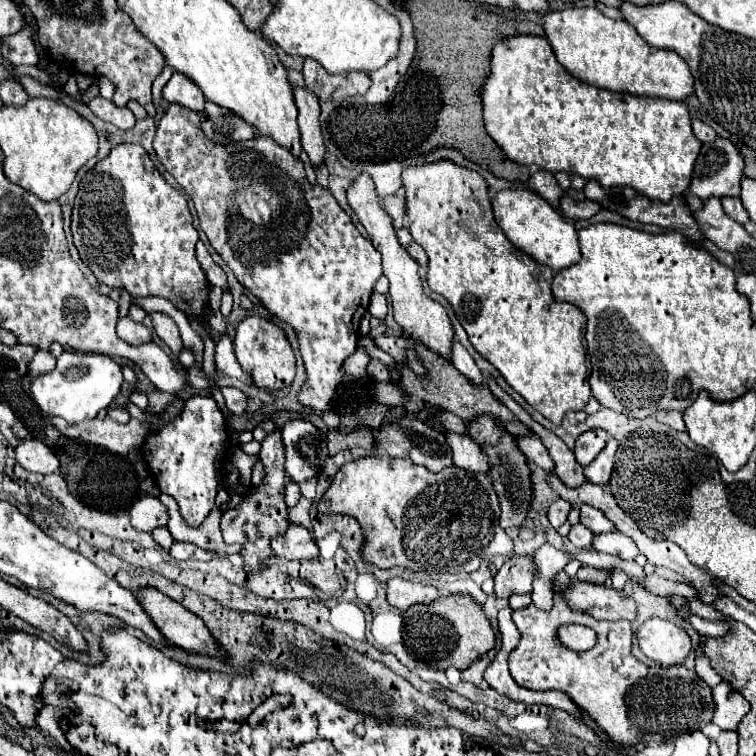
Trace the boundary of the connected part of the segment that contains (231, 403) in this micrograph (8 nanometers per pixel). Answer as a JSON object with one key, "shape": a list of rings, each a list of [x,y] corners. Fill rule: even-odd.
{"shape":[[[233,386],[221,388],[221,394],[225,398],[225,406],[227,410],[231,410],[231,414],[243,414],[245,412],[245,404],[247,404],[247,396]]]}

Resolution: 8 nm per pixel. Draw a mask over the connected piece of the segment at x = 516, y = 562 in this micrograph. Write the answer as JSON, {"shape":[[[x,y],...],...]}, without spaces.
{"shape":[[[511,556],[495,574],[495,596],[511,598],[513,594],[531,594],[535,572],[531,556]]]}

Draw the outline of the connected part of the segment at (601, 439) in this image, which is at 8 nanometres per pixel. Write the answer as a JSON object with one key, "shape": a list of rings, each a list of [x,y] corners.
{"shape":[[[595,428],[595,430],[589,430],[589,432],[583,432],[577,442],[575,442],[575,458],[579,464],[587,466],[589,462],[595,460],[595,456],[605,448],[605,440],[607,440],[607,432]]]}

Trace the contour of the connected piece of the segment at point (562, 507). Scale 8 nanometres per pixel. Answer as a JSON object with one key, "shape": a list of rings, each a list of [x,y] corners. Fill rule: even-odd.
{"shape":[[[559,498],[557,502],[553,502],[553,504],[549,506],[549,520],[551,520],[551,524],[553,524],[555,528],[559,528],[561,524],[565,524],[571,508],[573,508],[573,506],[571,506],[569,502],[561,500],[561,498]]]}

